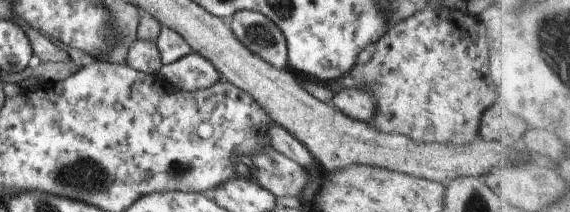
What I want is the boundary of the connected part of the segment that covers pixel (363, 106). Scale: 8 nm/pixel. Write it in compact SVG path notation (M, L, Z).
M356 87L343 88L332 97L330 105L348 118L368 123L375 111L375 98Z

